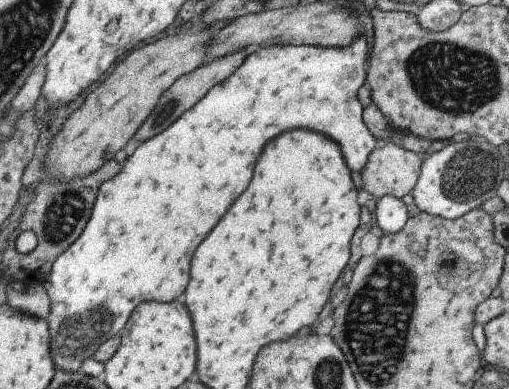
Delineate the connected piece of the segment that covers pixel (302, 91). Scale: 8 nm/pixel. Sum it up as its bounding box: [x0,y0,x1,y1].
[43,34,381,372]

